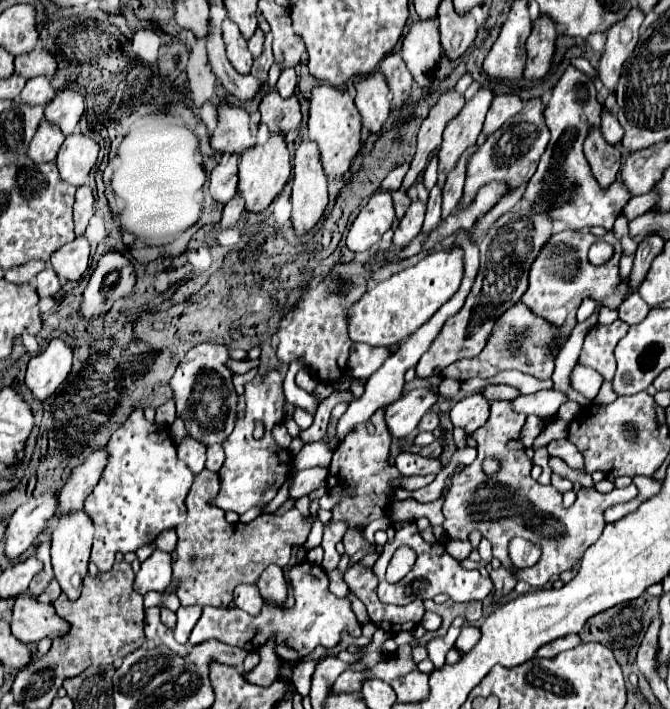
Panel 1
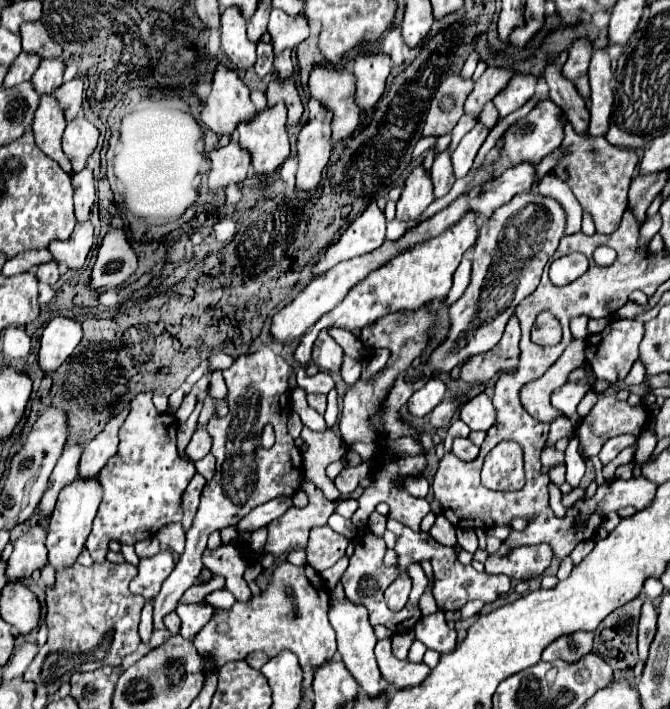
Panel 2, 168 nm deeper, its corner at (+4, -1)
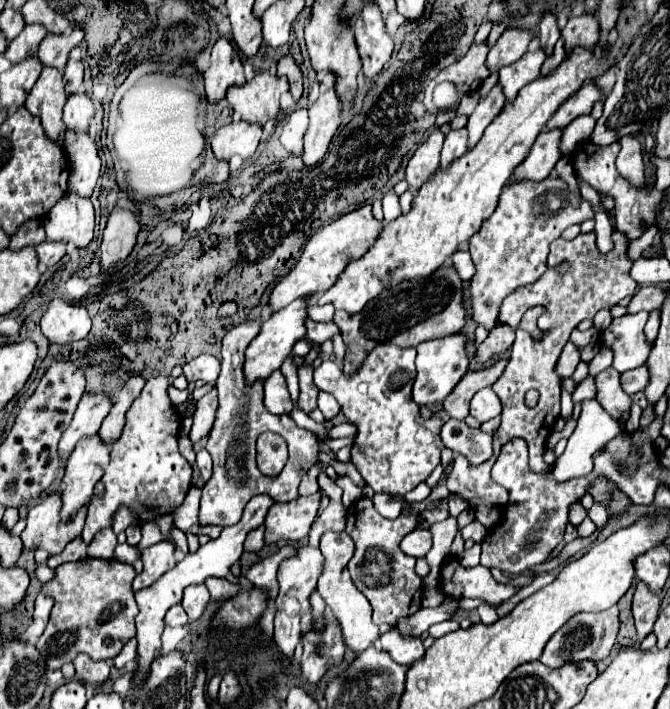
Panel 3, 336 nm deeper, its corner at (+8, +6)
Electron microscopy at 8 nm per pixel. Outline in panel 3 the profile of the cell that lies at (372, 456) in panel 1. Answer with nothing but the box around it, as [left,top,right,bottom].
[335,265,465,377]

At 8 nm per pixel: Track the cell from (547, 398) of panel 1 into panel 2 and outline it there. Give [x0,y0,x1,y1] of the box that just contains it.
[551,374,595,428]

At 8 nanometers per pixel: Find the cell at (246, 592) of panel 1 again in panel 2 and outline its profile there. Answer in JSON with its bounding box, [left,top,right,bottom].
[203,544,251,602]

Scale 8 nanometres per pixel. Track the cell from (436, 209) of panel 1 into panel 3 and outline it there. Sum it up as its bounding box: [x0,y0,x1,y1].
[441,129,467,169]

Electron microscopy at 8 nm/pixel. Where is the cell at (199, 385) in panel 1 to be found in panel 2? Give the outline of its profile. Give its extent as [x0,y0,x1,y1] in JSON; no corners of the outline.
[195,456,215,480]

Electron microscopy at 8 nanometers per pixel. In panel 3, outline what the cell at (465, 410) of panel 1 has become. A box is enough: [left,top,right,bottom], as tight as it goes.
[469,387,501,423]

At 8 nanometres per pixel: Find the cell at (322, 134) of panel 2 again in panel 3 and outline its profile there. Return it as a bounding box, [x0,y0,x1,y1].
[303,73,341,165]

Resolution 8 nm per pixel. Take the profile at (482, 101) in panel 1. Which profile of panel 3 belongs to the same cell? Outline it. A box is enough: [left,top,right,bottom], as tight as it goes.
[487,29,531,73]

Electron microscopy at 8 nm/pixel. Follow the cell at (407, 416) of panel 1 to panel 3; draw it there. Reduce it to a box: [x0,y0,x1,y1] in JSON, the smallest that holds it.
[413,333,469,407]

